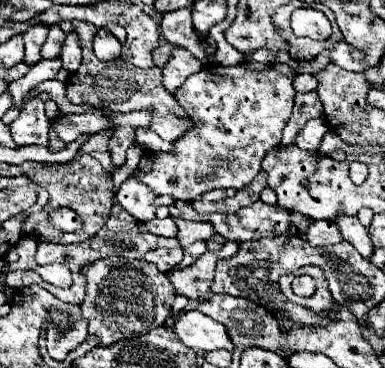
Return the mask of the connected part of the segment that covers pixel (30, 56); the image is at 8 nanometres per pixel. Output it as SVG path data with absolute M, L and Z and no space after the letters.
M39 25L39 27L31 27L25 35L23 35L23 41L25 41L25 57L23 57L23 63L29 63L29 65L35 65L41 61L41 45L45 43L47 39L47 27Z

